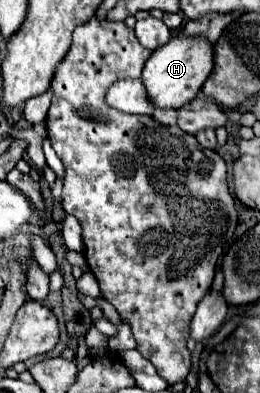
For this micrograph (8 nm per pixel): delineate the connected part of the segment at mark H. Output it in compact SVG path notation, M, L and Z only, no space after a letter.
M173 34L171 40L163 44L163 48L157 48L149 56L141 76L155 108L165 108L165 110L181 108L183 104L193 100L213 70L215 64L213 56L215 56L215 46L209 40L191 40L189 36L181 38L179 34L177 36Z

